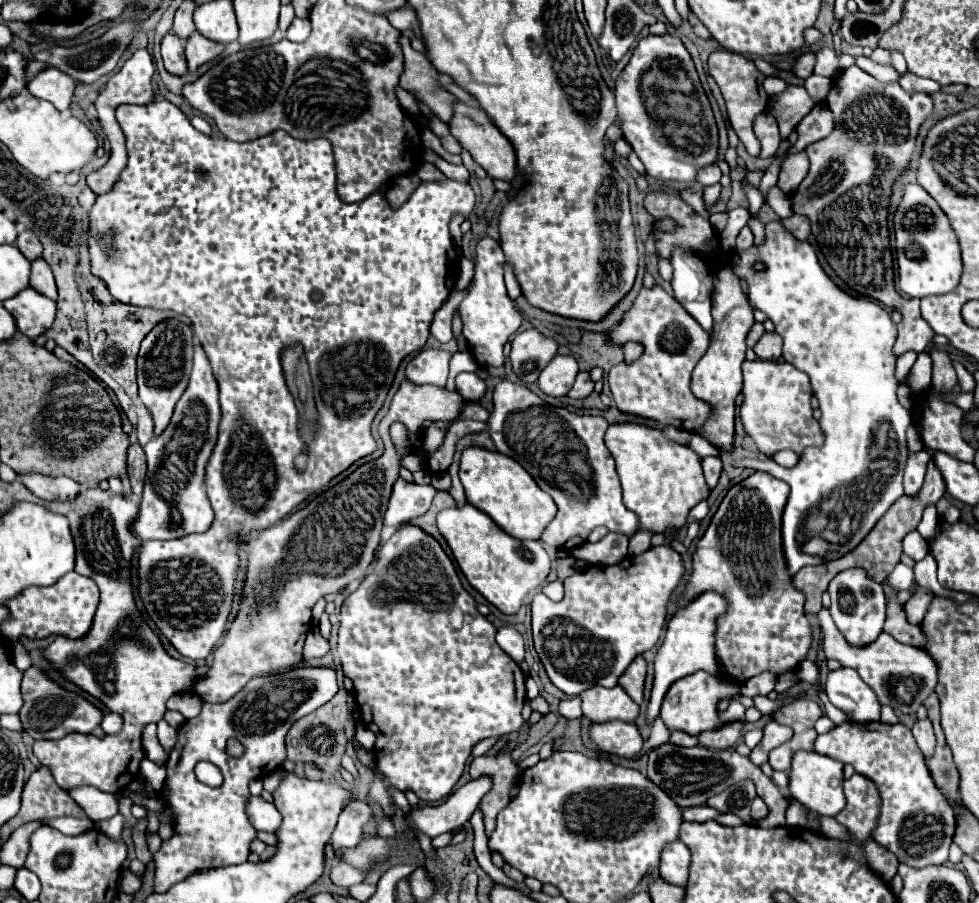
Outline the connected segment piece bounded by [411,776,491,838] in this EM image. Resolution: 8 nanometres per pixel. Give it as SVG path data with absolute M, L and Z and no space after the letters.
M487 776L471 780L459 790L455 790L443 804L411 810L411 820L415 822L417 830L425 832L431 838L443 832L451 832L469 822L479 800L489 790L491 790L491 780Z

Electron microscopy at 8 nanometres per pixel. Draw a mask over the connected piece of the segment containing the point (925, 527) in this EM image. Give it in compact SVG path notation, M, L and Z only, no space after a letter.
M931 504L929 508L925 508L923 520L919 522L917 530L919 530L919 534L921 534L927 542L931 542L931 538L933 538L933 534L935 534L935 528L937 528L937 510L935 510L935 504Z

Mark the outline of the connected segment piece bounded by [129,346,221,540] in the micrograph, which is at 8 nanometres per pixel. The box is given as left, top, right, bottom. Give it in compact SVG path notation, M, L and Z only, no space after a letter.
M201 346L195 348L193 372L189 386L179 398L173 418L165 432L153 438L143 450L147 454L147 476L139 504L139 514L131 522L129 530L139 540L173 540L187 534L207 532L213 524L213 508L205 494L205 464L217 442L221 408L219 390L209 368L209 360Z

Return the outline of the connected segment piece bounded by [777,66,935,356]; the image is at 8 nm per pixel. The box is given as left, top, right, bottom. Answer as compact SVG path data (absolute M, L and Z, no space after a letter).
M849 66L839 78L833 78L827 106L835 118L833 132L805 148L809 160L805 152L789 154L781 164L777 186L785 194L799 186L791 194L791 208L795 214L809 218L811 234L833 272L859 296L877 300L903 314L893 354L901 356L909 350L919 354L933 340L935 332L921 318L919 300L905 300L895 292L887 204L895 178L911 160L917 130L931 114L933 102L929 94L905 92L897 82L883 84L861 68Z

